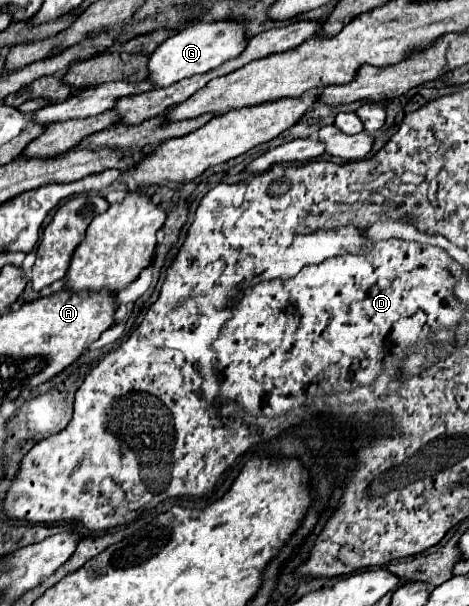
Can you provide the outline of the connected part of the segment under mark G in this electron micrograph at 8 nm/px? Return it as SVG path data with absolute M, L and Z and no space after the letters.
M217 20L217 22L197 22L183 28L181 32L167 38L149 60L149 80L157 82L157 88L167 88L183 78L205 74L219 64L237 58L247 46L247 28L235 20Z

